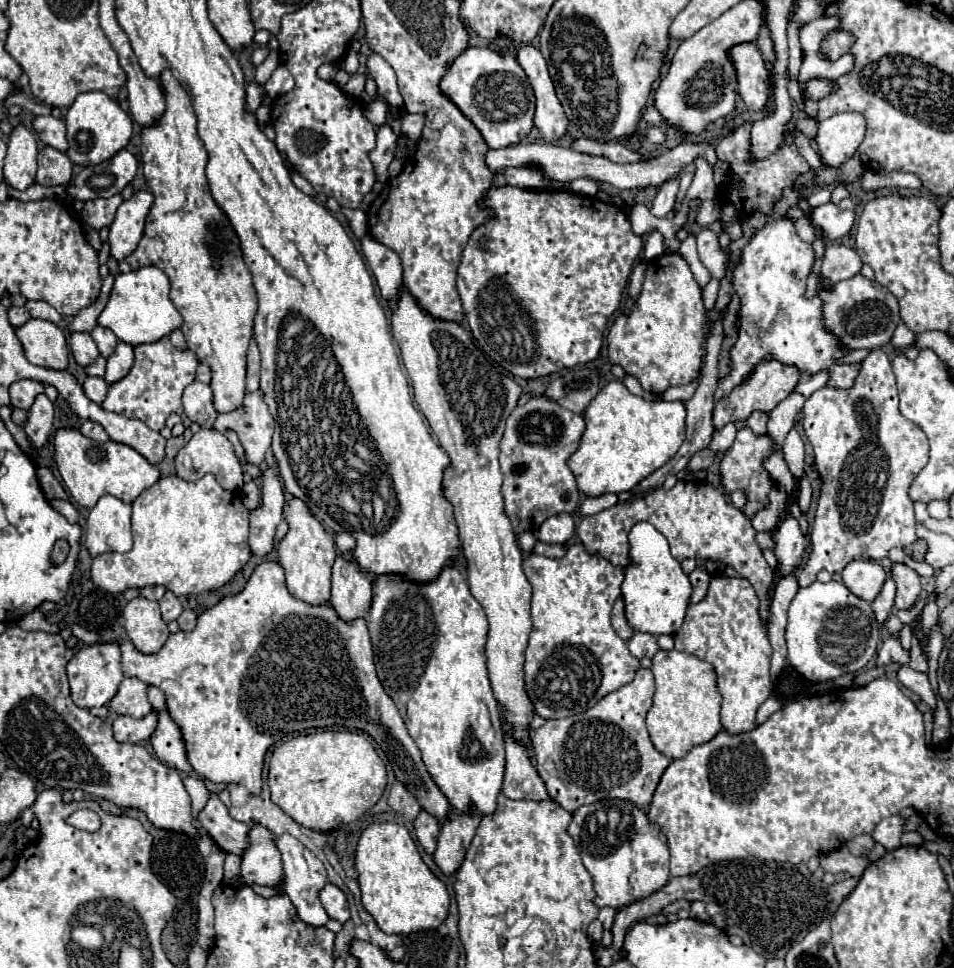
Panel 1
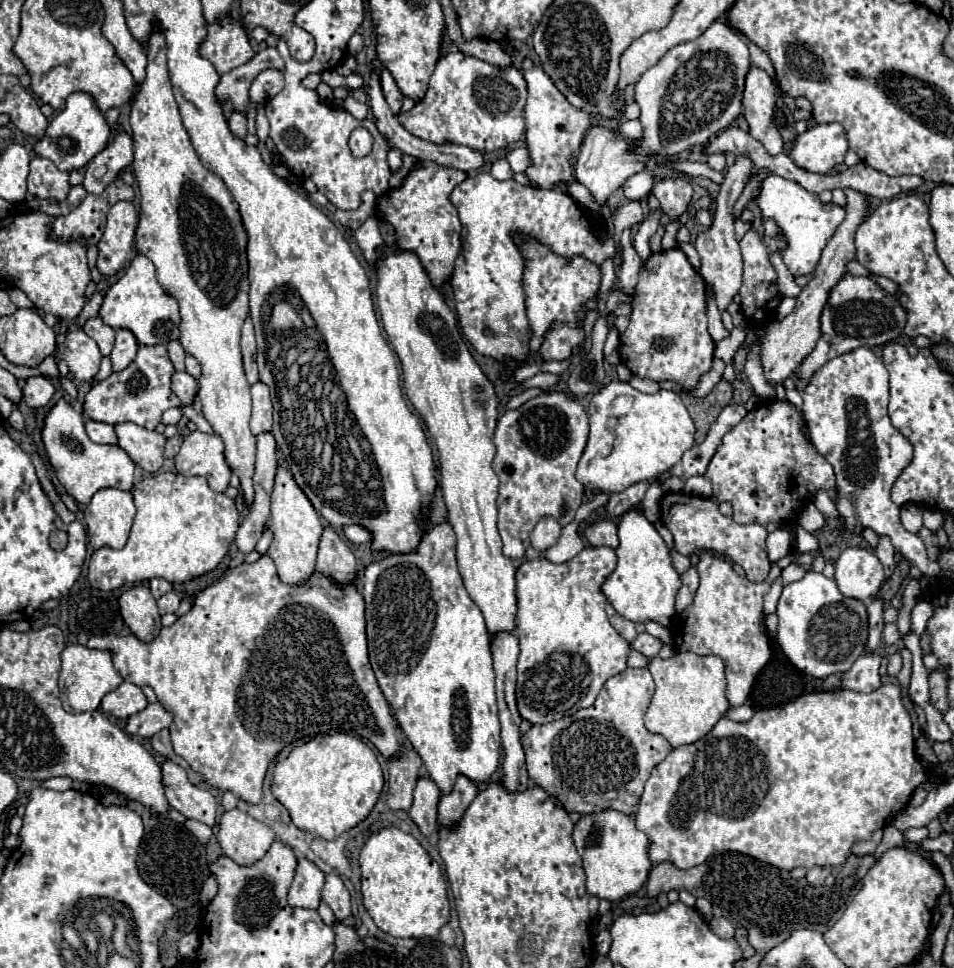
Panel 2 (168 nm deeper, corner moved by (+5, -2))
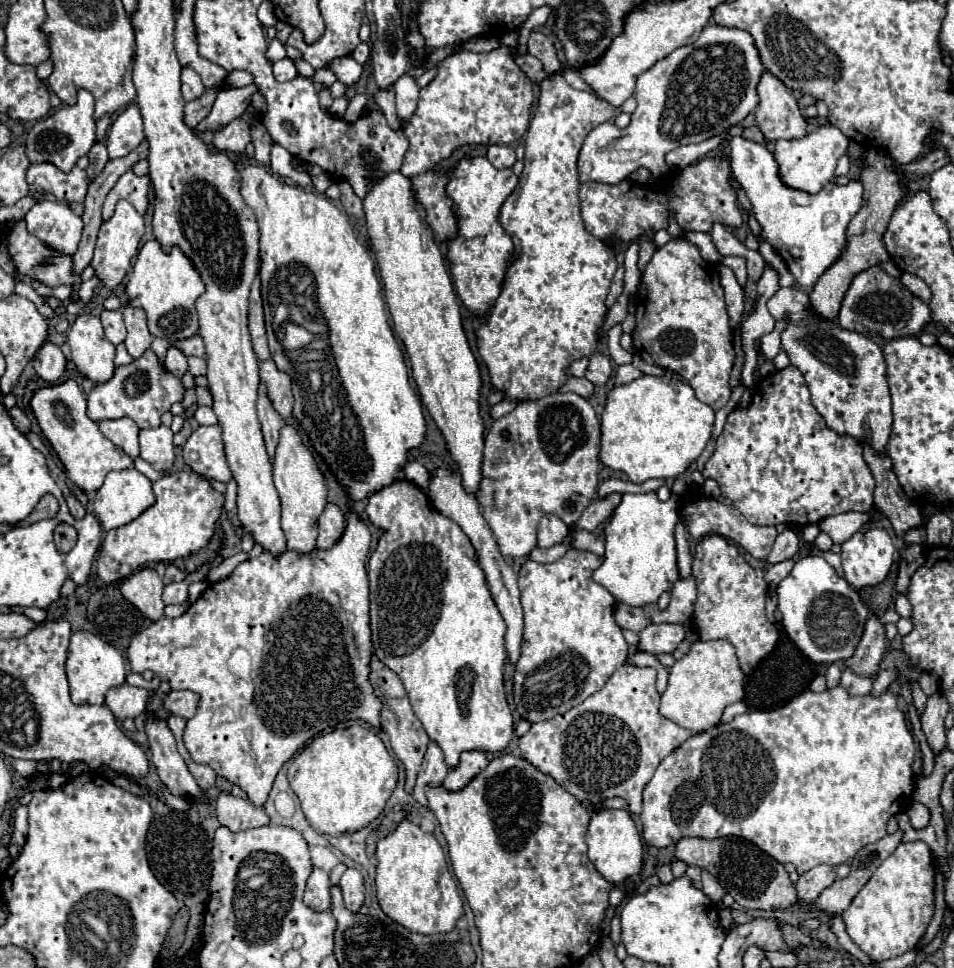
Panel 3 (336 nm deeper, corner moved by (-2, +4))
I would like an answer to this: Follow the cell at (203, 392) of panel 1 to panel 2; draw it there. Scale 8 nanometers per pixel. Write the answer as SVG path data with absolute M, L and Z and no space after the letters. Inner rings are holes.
M174 372L172 374L172 390L180 398L182 404L192 404L192 396L198 390L198 382L188 372Z

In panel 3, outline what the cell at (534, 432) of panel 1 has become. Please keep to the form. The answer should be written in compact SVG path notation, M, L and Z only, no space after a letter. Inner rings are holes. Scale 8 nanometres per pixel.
M555 392L539 400L519 402L517 408L503 418L495 420L485 436L485 460L483 482L479 492L479 504L483 518L493 530L503 556L529 556L537 546L537 526L541 516L555 514L567 526L573 526L597 492L599 474L599 418L593 406L579 394Z

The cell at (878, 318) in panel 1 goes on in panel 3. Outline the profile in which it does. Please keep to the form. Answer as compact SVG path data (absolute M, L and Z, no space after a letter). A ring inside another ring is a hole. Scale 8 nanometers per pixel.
M871 266L853 278L841 302L837 322L843 330L859 332L865 336L869 334L879 334L883 338L915 336L929 322L929 306L921 302L917 296L913 296L901 284L899 278L891 278L879 266Z

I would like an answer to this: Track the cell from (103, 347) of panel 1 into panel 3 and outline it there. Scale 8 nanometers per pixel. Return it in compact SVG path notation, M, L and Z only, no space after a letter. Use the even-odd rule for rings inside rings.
M103 310L101 312L101 322L103 322L103 328L105 328L105 336L111 344L121 344L125 340L125 324L123 324L123 314L119 310L111 312L111 310Z

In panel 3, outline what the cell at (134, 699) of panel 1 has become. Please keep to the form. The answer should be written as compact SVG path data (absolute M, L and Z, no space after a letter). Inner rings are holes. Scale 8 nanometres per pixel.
M125 682L107 692L105 704L117 716L117 720L125 720L125 718L135 718L141 712L145 712L151 696L167 694L167 692L169 692L167 682L161 682L161 686L157 690L145 690L145 688L137 688L137 686L131 686Z

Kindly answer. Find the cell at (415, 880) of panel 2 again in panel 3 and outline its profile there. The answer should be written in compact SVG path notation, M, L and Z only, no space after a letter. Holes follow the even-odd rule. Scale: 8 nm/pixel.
M403 820L395 832L377 844L377 900L381 910L401 926L417 934L451 932L463 914L463 902L457 884L449 874L443 848L433 834L423 832L417 824Z

